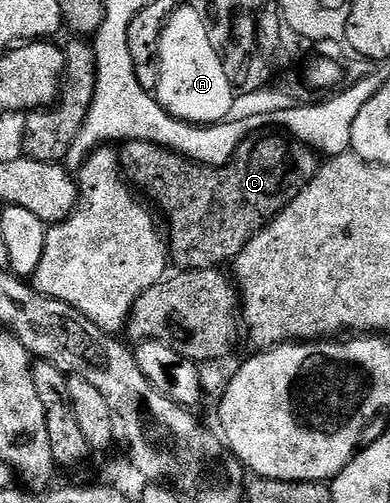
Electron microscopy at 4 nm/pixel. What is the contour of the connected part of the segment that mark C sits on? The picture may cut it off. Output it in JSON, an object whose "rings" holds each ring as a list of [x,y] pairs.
{"rings":[[[262,133],[257,137],[251,137],[244,140],[238,147],[238,154],[235,155],[229,163],[224,164],[223,167],[206,167],[202,163],[195,163],[193,159],[185,159],[182,155],[176,154],[175,151],[169,151],[166,147],[161,147],[160,145],[149,143],[148,141],[136,141],[135,139],[121,144],[120,162],[122,165],[122,174],[126,176],[130,186],[141,192],[141,194],[157,208],[160,215],[160,210],[162,210],[163,216],[161,215],[161,218],[164,220],[164,223],[164,218],[166,218],[166,223],[170,226],[170,235],[168,231],[169,258],[173,260],[173,262],[175,259],[175,261],[179,263],[177,265],[179,268],[187,271],[195,271],[196,269],[212,269],[213,267],[221,268],[223,265],[229,264],[231,261],[237,259],[239,253],[244,249],[244,245],[248,245],[248,241],[252,241],[252,237],[259,235],[259,233],[262,232],[264,228],[266,228],[268,224],[270,224],[271,221],[273,221],[274,218],[276,218],[276,216],[278,216],[278,214],[280,214],[280,212],[315,179],[318,175],[320,166],[320,155],[314,148],[306,146],[305,143],[298,142],[297,139],[289,138],[285,134]]]}

